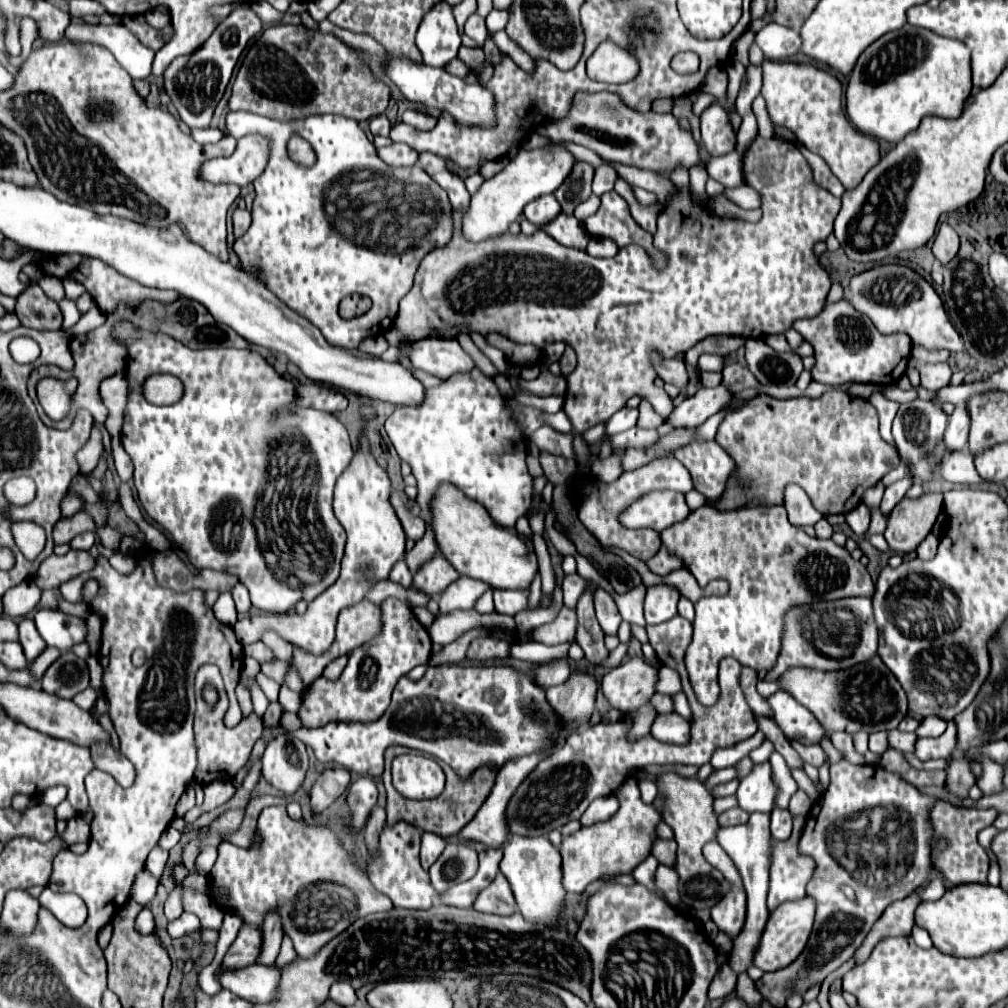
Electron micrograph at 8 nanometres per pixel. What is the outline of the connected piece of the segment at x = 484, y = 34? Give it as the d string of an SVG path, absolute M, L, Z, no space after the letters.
M477 13L471 15L467 19L467 23L465 23L465 35L469 35L479 47L483 47L487 37L489 37L489 31L485 27L485 19L481 15L477 15Z

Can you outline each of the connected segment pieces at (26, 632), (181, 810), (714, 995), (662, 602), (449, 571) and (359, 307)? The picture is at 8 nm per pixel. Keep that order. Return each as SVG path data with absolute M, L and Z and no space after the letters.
M33 619L19 621L19 643L21 643L23 653L29 663L47 647L45 641L41 641L41 635L37 633Z
M187 789L181 796L179 802L176 805L176 816L184 817L185 813L192 809L196 804L195 791Z
M723 965L723 967L719 969L719 973L715 975L711 987L709 987L709 993L707 993L707 995L709 995L709 1001L727 997L727 995L735 989L735 985L737 985L737 973L735 973L731 967Z
M653 585L647 589L645 597L645 619L647 625L659 625L677 615L677 601L679 601L679 591L673 585Z
M435 555L417 569L413 575L413 585L423 593L431 593L433 597L443 593L453 581L457 581L457 577L459 573L453 569L453 565L443 555Z
M355 293L355 295L345 297L345 299L341 301L341 305L339 305L339 315L341 315L343 319L351 319L351 317L357 317L357 315L365 313L367 307L369 307L367 297Z

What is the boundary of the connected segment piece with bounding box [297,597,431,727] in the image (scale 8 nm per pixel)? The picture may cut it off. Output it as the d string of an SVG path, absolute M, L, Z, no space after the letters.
M389 597L381 603L381 609L383 609L383 629L381 629L381 633L373 641L369 641L369 643L365 643L365 645L361 645L361 647L357 647L349 653L349 663L343 669L341 677L337 681L329 681L325 677L319 677L303 693L301 707L299 707L297 715L299 715L301 723L305 727L321 727L321 725L331 723L331 721L365 721L365 723L377 721L387 711L389 701L391 701L391 691L393 691L395 683L399 681L399 677L407 675L413 667L423 665L423 663L429 661L429 657L431 657L431 639L429 639L427 629L413 615L411 607L397 601L395 597Z

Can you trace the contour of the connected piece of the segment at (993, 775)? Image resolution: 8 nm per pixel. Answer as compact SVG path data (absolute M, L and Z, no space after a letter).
M975 757L983 765L983 775L977 781L977 787L983 791L983 795L993 795L1003 791L1003 767L987 757Z

